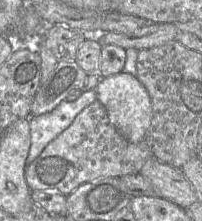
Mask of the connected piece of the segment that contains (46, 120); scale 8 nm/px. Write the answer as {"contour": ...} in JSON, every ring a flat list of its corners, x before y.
{"contour":[[88,90,74,101,62,101,51,112,39,116,30,116,31,144,26,158,26,165,34,161,52,140,72,124,76,116,85,107,96,100,96,90]]}

